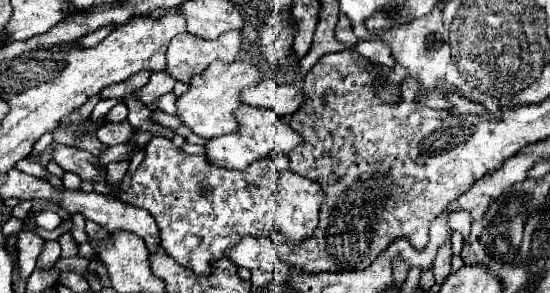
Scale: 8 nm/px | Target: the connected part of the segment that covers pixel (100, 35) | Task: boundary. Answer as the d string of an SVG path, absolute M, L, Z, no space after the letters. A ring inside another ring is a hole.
M105 26L105 28L97 28L95 32L91 32L91 34L87 34L87 36L84 36L79 40L81 42L81 48L89 48L89 46L95 46L95 44L99 44L109 32L113 30L113 26Z

